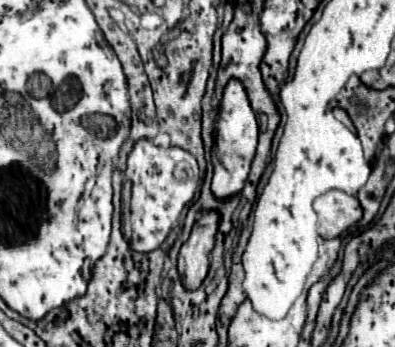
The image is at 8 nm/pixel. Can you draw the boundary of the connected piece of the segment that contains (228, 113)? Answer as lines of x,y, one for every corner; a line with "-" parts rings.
230,80
224,98
220,104
220,116
214,130
214,178
212,178
212,194
218,200
228,200
232,196
238,196
244,188
244,182
250,172
252,158
256,154
256,142
258,142
258,124
256,116
248,104
248,96
244,92
244,86
238,80

